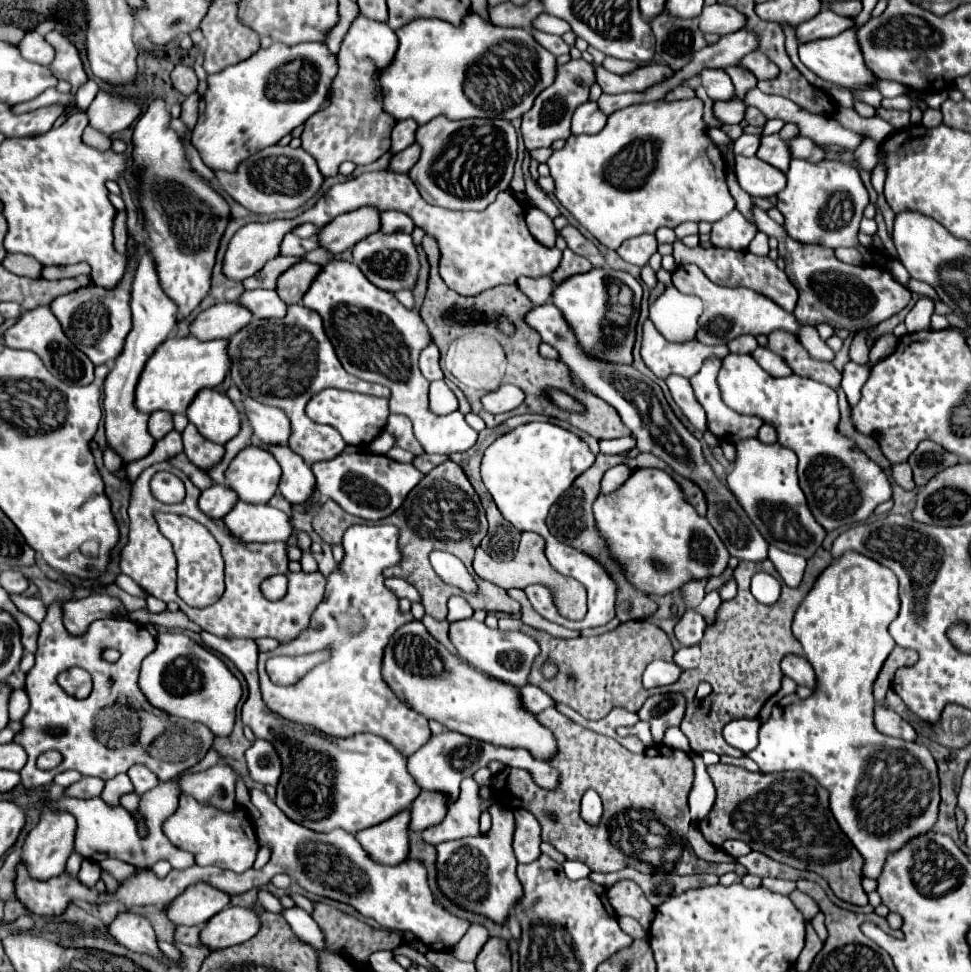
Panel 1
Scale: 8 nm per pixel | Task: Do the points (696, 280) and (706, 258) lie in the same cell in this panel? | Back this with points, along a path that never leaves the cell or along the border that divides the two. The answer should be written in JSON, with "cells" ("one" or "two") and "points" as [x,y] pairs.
{"cells":"two","points":[[677,267],[680,265],[700,266],[701,271],[710,278],[712,283],[722,287],[743,287],[768,297],[774,303]]}

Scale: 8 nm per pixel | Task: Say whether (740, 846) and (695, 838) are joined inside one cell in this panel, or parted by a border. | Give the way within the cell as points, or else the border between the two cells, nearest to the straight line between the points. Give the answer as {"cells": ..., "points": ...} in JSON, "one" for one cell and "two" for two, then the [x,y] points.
{"cells":"two","points":[[721,847],[728,855],[730,855],[730,857],[733,857],[735,860]]}

